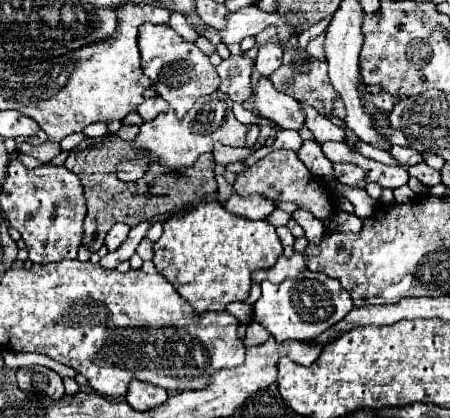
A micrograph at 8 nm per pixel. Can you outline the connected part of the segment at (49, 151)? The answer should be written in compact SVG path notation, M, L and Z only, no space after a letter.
M22 142L22 144L18 144L18 152L28 154L28 156L34 156L42 164L48 164L54 156L60 154L60 144L56 144L56 142L44 142L40 146L30 146L30 144Z

